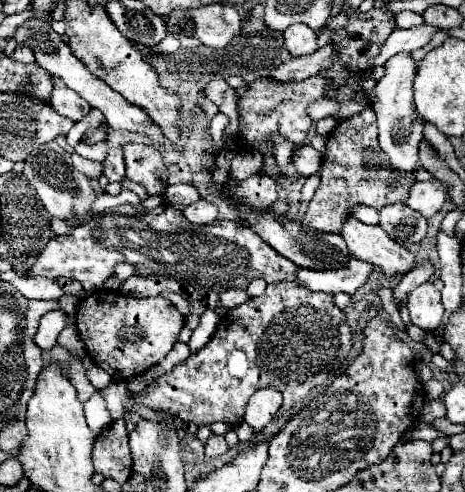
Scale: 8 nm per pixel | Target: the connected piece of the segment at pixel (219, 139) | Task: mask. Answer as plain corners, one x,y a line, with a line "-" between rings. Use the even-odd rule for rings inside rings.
219,112
210,123
210,134
212,137
212,142
215,146
223,148
226,144
223,141
223,133
227,125
229,124
229,119
223,113

